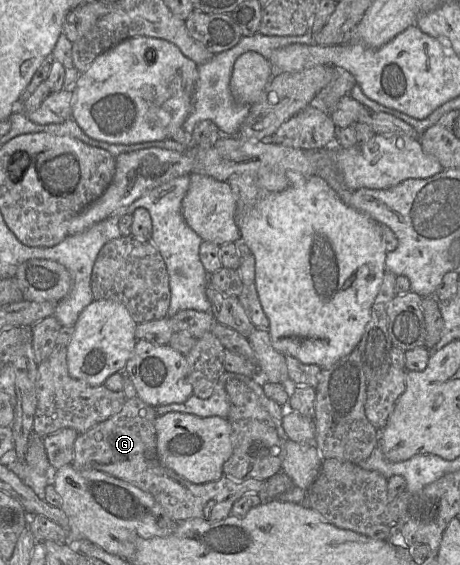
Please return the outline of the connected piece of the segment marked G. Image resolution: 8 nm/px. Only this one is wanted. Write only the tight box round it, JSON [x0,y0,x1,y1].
[72,396,264,521]

